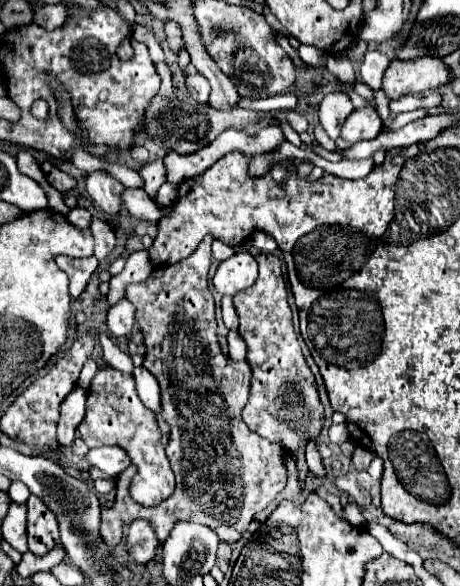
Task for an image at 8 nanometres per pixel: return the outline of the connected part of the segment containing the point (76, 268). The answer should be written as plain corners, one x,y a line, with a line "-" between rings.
57,256
59,268
69,276
69,290
71,296
77,298
83,288
87,286
91,274
97,270
97,258
87,256
87,258
69,258
69,256

